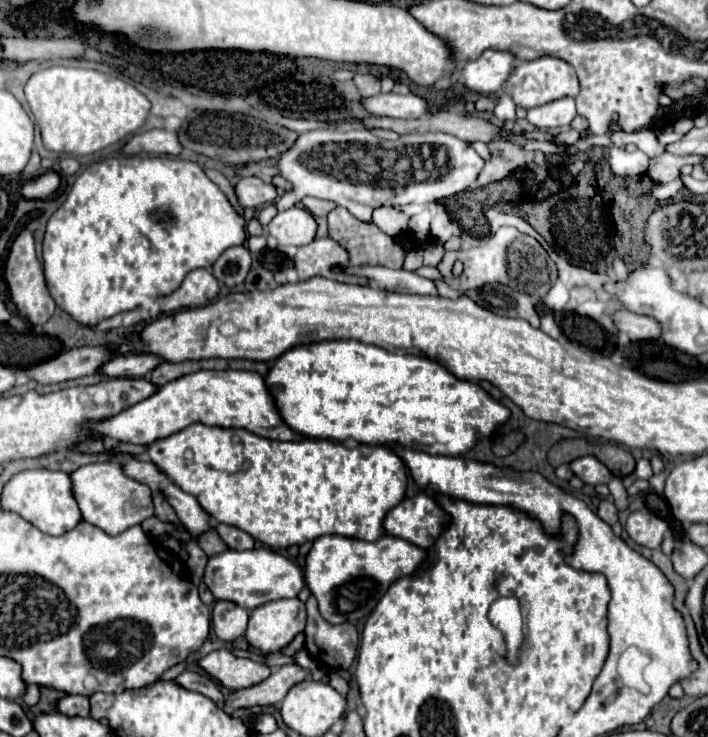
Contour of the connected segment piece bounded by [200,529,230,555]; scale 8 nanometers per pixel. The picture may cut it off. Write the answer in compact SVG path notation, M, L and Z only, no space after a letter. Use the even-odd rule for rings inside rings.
M214 529L200 539L200 547L204 549L206 555L216 555L216 553L222 553L222 551L230 549L228 545L224 545L224 541L220 539L220 535Z

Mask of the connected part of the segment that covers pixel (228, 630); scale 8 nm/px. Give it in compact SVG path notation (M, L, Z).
M216 601L212 609L212 629L224 641L240 639L248 625L248 611L232 601Z

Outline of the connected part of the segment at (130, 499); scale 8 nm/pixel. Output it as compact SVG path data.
M98 461L80 467L72 475L74 497L80 505L84 521L100 527L108 535L118 535L132 525L140 525L142 521L154 515L152 489L146 483L140 483L124 473L124 467L118 461Z

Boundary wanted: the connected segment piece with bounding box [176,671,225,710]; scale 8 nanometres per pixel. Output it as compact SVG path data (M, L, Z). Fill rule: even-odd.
M184 671L182 675L176 677L176 683L182 685L184 689L198 691L198 693L210 697L218 707L222 707L222 710L224 709L224 695L222 695L218 683L212 681L208 675L200 675L200 673L196 673L196 671Z

